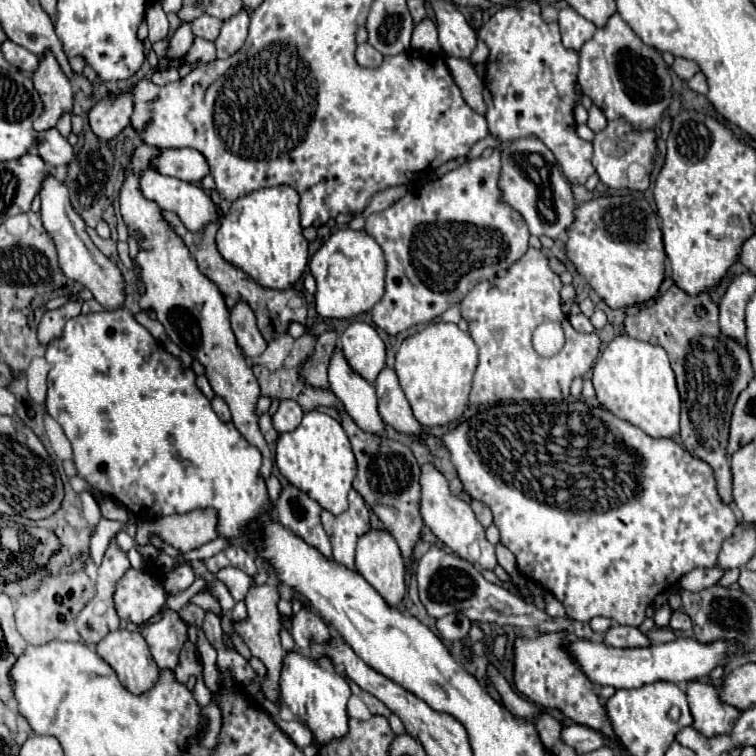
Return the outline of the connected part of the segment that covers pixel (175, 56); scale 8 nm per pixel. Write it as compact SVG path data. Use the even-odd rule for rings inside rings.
M181 22L181 26L169 38L169 48L167 48L165 58L169 62L181 60L181 64L185 64L185 54L189 52L193 40L195 40L195 36L191 32L191 22Z

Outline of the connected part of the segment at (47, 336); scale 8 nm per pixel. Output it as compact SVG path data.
M71 300L71 302L67 302L65 306L61 306L57 310L47 310L45 316L39 322L39 328L37 328L39 342L49 344L53 338L61 336L65 322L73 316L79 316L79 314L81 314L81 304L77 300Z

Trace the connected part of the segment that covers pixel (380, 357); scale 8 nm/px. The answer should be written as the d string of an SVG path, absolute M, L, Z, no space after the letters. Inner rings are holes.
M351 322L341 334L341 350L349 366L365 380L373 382L385 368L385 344L377 330L365 322Z

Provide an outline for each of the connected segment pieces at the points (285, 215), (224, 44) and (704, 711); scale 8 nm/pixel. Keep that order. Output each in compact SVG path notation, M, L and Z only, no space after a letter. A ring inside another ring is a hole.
M273 186L273 188L259 188L253 192L247 192L243 198L237 198L229 212L223 216L221 226L217 230L217 246L221 256L245 270L251 278L255 278L261 286L265 288L275 288L275 290L285 290L293 286L299 276L303 274L307 262L309 262L309 250L307 250L307 240L301 234L301 224L299 224L299 194L291 186Z
M241 10L231 20L223 22L221 32L215 40L217 58L229 58L231 54L235 54L247 38L247 28L249 28L249 16L245 14L245 10Z
M705 682L687 684L687 702L693 716L693 728L703 736L729 734L739 718L739 710L721 700L721 686Z

